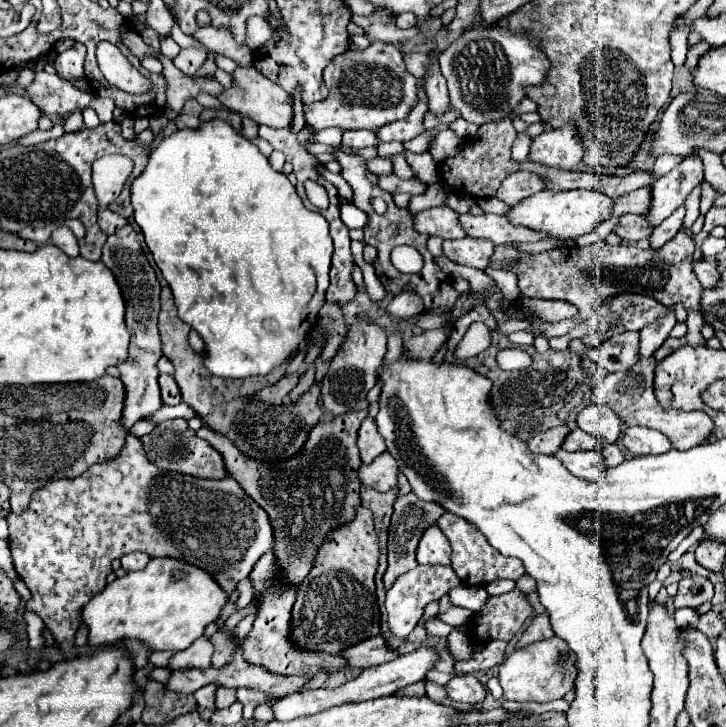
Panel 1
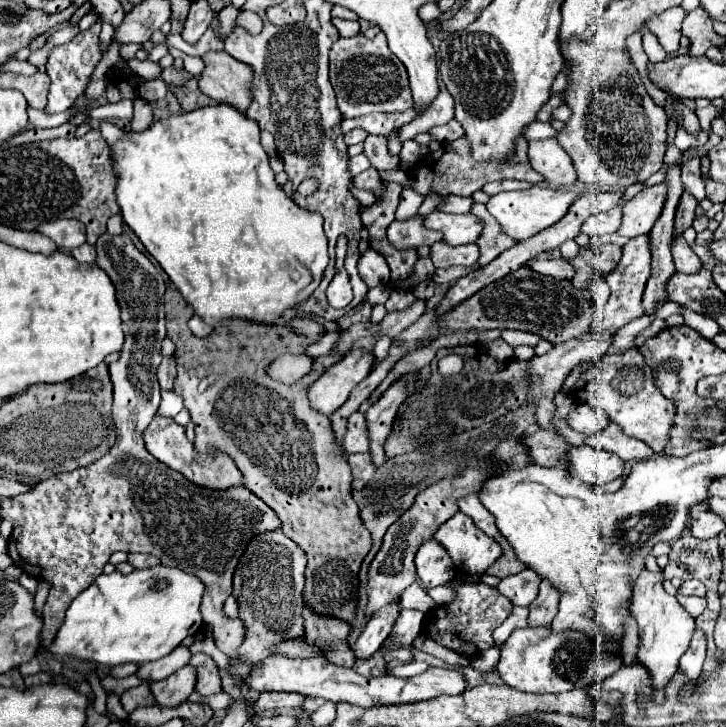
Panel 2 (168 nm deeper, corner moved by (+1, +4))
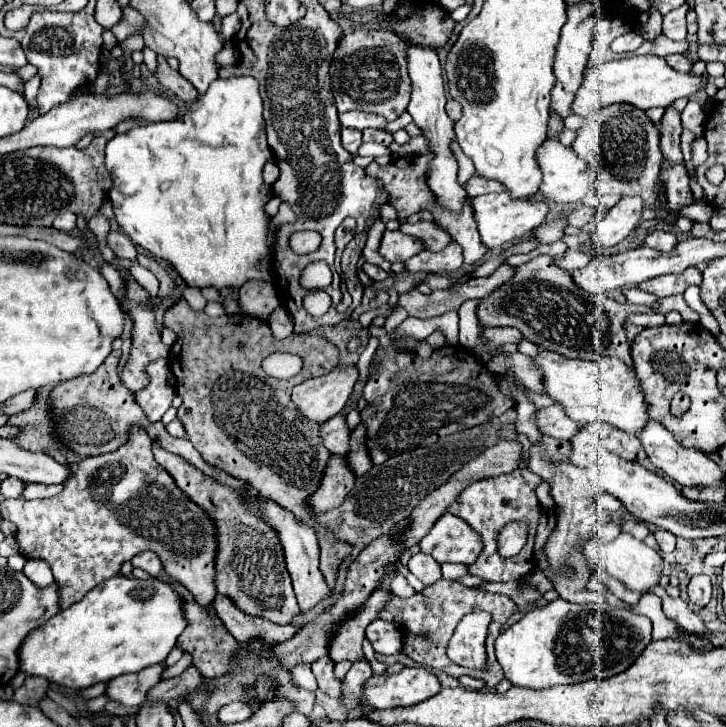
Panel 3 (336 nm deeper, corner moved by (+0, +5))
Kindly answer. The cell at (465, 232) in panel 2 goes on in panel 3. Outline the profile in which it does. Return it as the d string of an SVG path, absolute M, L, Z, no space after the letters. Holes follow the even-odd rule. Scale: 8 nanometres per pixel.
M420 220L416 224L402 222L400 230L404 234L412 234L412 236L420 238L426 244L426 248L432 250L432 252L440 252L452 242L452 236L444 228L440 228L436 222L432 222L432 220Z

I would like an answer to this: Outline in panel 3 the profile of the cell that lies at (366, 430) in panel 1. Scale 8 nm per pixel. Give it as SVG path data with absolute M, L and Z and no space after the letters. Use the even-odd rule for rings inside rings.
M336 414L334 418L326 420L320 426L320 436L324 438L324 446L332 454L348 454L350 450L350 428L342 414Z

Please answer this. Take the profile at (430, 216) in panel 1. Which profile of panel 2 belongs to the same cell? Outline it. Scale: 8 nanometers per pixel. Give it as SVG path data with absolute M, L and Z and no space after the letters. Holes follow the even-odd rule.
M411 217L407 221L393 221L387 229L387 239L395 249L419 249L421 245L431 247L435 241L441 241L439 231L429 231L423 227L423 217Z

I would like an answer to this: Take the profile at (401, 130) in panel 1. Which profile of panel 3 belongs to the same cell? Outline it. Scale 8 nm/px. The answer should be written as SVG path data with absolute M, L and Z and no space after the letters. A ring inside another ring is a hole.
M354 110L354 112L340 114L340 124L344 128L358 128L358 130L364 130L364 128L384 130L388 120L384 116L378 116L378 114L366 114L366 112L356 112Z

